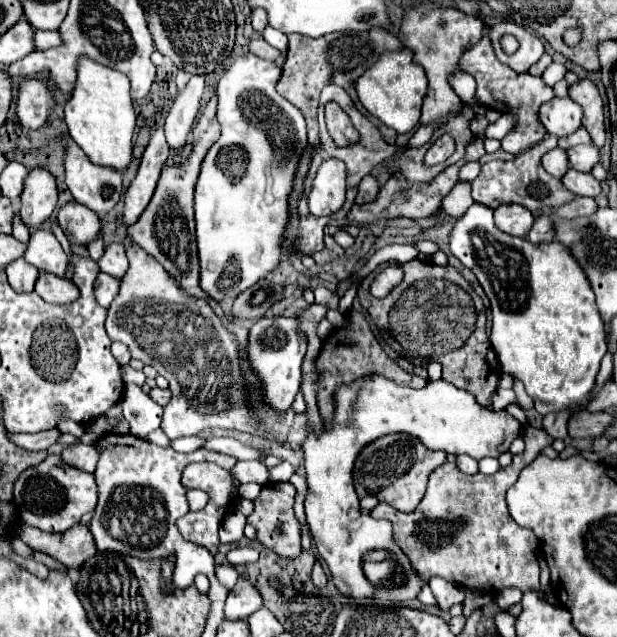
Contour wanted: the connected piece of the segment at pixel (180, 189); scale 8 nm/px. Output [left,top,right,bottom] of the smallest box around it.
[128,98,220,300]

